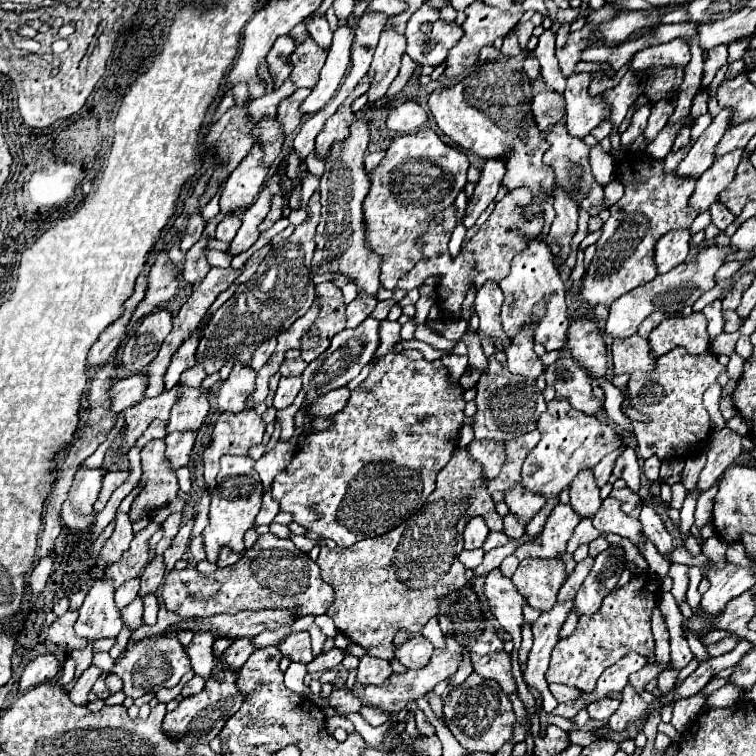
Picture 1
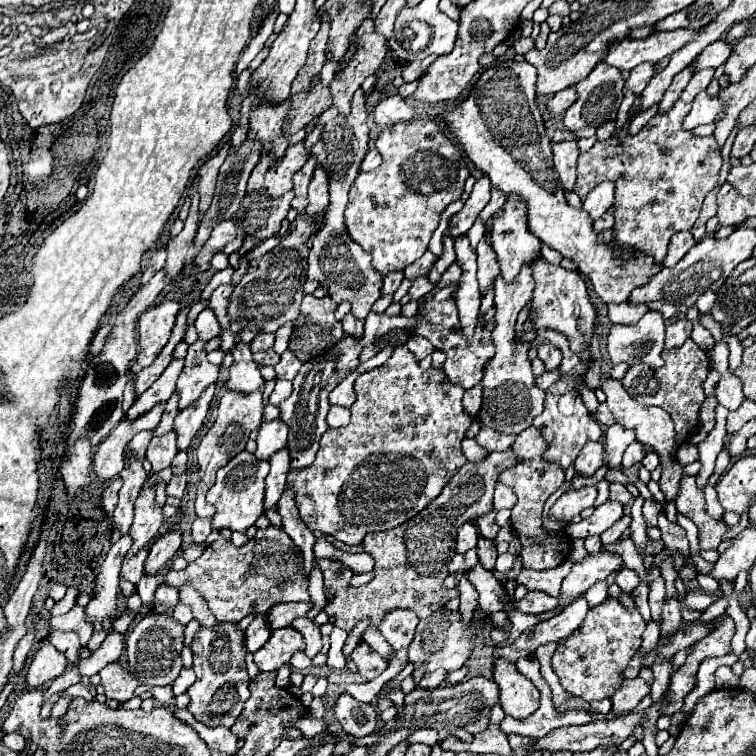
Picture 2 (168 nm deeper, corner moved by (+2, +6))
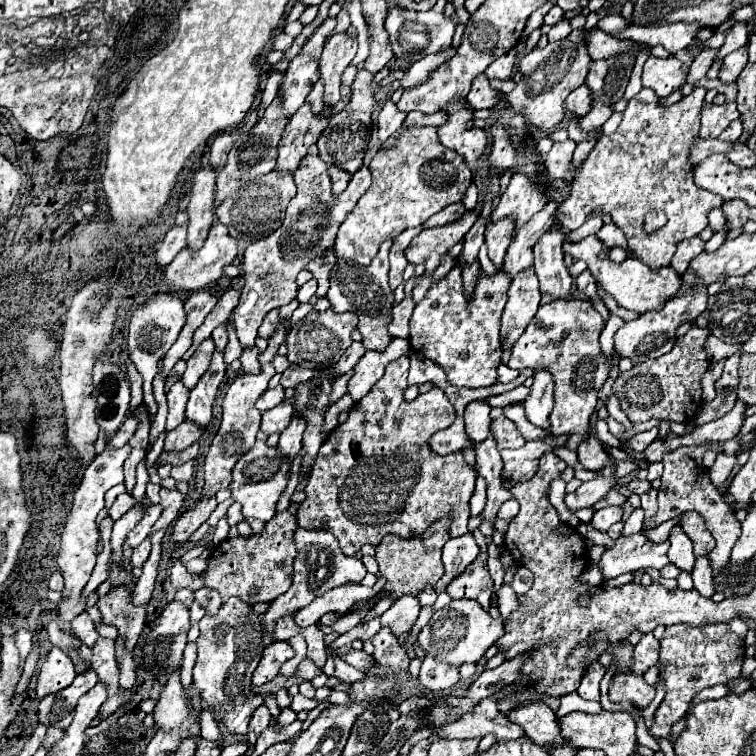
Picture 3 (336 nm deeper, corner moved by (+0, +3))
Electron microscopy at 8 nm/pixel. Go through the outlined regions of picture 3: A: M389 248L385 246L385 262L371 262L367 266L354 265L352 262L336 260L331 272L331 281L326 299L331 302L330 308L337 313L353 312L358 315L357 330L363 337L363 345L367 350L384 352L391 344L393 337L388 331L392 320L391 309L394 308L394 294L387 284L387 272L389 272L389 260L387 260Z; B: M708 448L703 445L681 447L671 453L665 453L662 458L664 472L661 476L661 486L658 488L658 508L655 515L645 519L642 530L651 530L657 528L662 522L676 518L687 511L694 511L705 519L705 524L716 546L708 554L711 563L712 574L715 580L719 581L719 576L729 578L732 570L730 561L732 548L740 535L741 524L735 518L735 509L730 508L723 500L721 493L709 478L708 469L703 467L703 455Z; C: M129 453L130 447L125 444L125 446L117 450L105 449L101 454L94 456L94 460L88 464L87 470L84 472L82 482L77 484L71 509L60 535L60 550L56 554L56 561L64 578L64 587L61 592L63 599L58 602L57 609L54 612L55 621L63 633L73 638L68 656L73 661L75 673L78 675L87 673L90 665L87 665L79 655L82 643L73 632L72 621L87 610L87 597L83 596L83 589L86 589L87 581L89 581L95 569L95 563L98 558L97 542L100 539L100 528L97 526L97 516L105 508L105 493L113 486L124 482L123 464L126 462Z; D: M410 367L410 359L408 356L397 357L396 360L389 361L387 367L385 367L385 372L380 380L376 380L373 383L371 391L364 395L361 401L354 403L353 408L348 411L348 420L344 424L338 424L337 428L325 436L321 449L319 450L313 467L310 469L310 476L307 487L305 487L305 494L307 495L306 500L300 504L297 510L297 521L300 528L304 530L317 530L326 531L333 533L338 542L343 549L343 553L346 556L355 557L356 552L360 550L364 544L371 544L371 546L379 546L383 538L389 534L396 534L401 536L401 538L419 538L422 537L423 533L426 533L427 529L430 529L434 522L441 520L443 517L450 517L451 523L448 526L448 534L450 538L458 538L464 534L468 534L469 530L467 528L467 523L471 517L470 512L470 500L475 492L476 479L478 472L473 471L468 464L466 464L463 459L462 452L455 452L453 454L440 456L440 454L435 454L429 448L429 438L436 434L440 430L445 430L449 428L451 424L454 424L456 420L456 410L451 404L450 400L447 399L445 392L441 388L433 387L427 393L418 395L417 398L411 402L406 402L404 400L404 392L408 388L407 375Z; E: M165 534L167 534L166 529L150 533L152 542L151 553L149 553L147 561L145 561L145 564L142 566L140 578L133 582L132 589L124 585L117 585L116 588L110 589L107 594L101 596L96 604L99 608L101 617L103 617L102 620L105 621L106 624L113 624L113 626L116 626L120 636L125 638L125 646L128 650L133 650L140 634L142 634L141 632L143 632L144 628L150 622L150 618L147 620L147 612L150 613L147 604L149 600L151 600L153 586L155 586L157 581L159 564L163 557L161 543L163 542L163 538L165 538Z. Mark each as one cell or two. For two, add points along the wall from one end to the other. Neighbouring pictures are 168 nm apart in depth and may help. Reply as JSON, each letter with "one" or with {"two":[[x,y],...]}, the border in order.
{"A":"one","B":"one","C":"one","D":"one","E":{"two":[[132,589],[132,601],[137,605],[146,605]]}}

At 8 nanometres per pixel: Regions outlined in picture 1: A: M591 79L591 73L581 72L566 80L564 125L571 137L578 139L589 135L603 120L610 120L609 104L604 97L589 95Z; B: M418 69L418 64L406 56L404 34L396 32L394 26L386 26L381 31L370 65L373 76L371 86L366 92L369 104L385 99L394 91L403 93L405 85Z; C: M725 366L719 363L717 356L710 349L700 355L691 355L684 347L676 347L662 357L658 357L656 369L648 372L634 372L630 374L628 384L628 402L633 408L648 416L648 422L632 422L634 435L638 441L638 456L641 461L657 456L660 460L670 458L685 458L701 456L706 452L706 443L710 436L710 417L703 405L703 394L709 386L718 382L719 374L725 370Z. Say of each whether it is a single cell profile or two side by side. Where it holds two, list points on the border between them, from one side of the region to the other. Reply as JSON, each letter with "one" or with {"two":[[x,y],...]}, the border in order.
{"A":"one","B":{"two":[[405,54],[400,58],[398,72],[388,86],[387,91],[389,93]]},"C":"one"}

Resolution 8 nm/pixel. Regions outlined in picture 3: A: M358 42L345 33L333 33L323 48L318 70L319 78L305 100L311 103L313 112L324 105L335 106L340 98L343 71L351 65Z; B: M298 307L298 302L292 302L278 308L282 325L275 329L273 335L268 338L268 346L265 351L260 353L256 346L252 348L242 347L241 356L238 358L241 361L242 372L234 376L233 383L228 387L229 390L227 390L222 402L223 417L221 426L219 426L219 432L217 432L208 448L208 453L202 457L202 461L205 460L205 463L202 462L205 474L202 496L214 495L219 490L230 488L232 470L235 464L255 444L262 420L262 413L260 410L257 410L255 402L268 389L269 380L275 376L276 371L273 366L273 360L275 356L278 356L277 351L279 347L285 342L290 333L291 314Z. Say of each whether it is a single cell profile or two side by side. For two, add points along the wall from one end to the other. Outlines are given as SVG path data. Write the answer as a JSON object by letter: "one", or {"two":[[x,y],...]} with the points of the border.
{"A":{"two":[[319,77],[324,90],[323,102],[325,104]]},"B":{"two":[[260,353],[257,356],[259,371],[257,373],[242,372]]}}

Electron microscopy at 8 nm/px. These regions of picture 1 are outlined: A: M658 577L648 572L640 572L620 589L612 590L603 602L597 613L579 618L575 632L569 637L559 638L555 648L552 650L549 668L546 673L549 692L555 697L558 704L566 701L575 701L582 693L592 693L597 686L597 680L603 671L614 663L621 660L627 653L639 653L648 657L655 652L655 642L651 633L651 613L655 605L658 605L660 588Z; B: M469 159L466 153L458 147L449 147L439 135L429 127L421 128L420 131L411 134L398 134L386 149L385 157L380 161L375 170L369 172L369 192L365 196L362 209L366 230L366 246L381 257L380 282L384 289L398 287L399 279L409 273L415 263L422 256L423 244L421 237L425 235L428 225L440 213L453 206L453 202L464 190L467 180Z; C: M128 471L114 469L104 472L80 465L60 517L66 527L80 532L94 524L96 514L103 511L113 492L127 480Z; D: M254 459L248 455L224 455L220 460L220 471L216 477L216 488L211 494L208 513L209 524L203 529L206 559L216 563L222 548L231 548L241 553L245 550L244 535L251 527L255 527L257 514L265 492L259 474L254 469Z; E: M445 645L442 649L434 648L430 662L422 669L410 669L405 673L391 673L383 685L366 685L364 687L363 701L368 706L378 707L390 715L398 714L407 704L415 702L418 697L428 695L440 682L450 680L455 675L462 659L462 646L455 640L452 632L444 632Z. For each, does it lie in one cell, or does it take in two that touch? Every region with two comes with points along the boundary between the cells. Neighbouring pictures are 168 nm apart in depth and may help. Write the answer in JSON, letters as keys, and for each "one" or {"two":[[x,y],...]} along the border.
{"A":{"two":[[548,684],[561,683],[582,692]]},"B":"one","C":{"two":[[104,472],[101,486],[93,503],[93,510],[96,513]]},"D":"one","E":"one"}

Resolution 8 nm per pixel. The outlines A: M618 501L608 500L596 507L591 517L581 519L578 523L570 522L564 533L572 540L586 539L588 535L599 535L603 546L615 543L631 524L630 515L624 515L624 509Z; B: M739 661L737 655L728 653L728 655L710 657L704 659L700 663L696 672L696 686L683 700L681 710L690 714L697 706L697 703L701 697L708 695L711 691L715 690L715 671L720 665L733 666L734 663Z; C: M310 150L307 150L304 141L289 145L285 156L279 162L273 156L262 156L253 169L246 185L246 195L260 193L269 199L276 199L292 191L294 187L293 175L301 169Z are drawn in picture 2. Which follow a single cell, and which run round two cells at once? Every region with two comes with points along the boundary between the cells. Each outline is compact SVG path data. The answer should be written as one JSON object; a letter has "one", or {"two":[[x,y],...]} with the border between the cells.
{"A":{"two":[[624,515],[611,525],[599,535]]},"B":"one","C":"one"}

